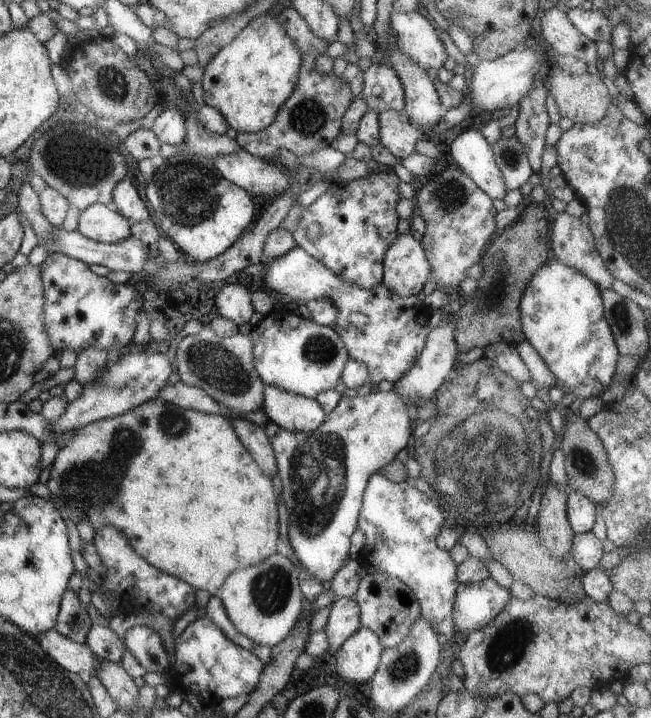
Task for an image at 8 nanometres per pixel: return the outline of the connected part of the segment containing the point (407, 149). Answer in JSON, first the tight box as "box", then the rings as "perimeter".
{"box":[379,110,422,160],"perimeter":[[[384,110],[379,114],[380,142],[398,160],[416,152],[416,142],[422,133],[415,130],[413,124],[400,110]]]}

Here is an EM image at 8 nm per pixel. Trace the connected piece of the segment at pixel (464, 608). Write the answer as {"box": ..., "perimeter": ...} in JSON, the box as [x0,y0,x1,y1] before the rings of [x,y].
{"box":[453,577,513,634],"perimeter":[[[492,577],[472,584],[460,583],[456,589],[453,623],[456,632],[469,634],[486,626],[500,614],[513,596]]]}

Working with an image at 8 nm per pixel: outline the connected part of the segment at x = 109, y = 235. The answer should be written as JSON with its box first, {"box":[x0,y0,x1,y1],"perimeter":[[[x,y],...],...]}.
{"box":[77,203,131,243],"perimeter":[[[96,203],[79,215],[77,228],[84,236],[101,243],[117,243],[131,237],[128,219],[107,205]]]}

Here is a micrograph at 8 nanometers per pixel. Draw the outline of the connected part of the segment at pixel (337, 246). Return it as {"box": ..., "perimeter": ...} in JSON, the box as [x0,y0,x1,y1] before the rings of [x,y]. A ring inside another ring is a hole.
{"box":[292,168,401,290],"perimeter":[[[388,168],[385,171],[368,173],[367,176],[354,180],[329,183],[329,187],[324,194],[319,196],[303,211],[298,228],[292,232],[296,244],[307,250],[310,256],[318,259],[331,271],[340,272],[341,279],[344,282],[359,285],[366,290],[380,285],[382,282],[385,252],[399,235],[396,227],[399,218],[396,207],[401,199],[398,193],[398,184],[400,182],[393,169]],[[310,224],[320,226],[320,236],[314,242],[306,238],[306,229]]]}

